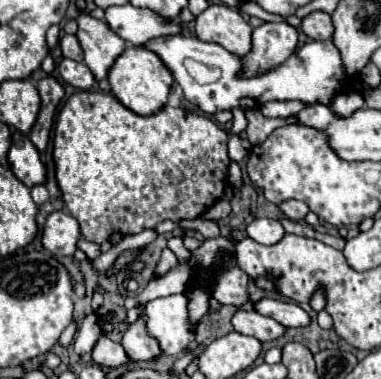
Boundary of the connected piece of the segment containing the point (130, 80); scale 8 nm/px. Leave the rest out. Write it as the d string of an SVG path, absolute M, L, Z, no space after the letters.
M129 45L115 59L113 67L109 69L109 83L111 83L111 93L127 109L131 109L139 115L151 115L151 113L157 113L167 103L167 95L169 95L169 89L171 89L171 83L173 83L173 75L153 51L149 51L145 47Z

